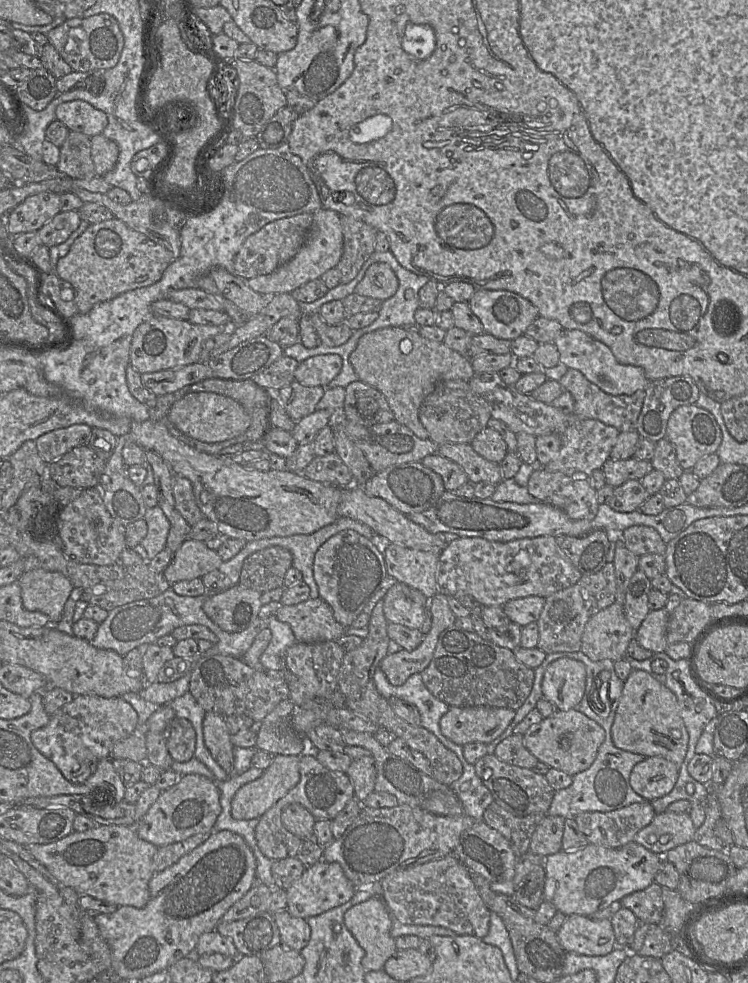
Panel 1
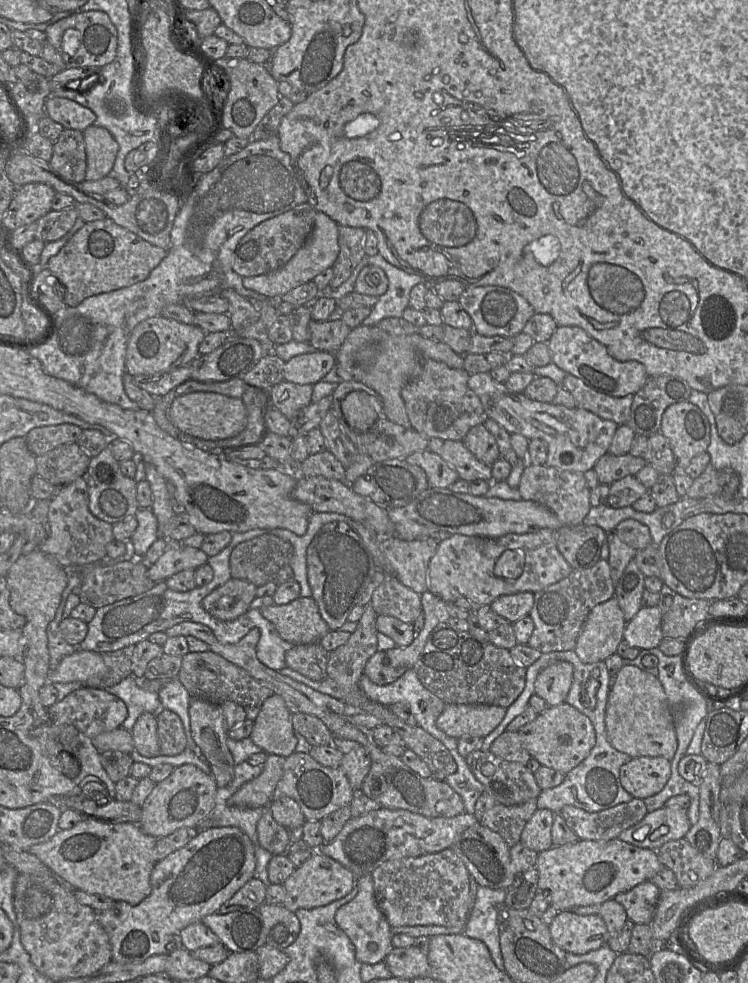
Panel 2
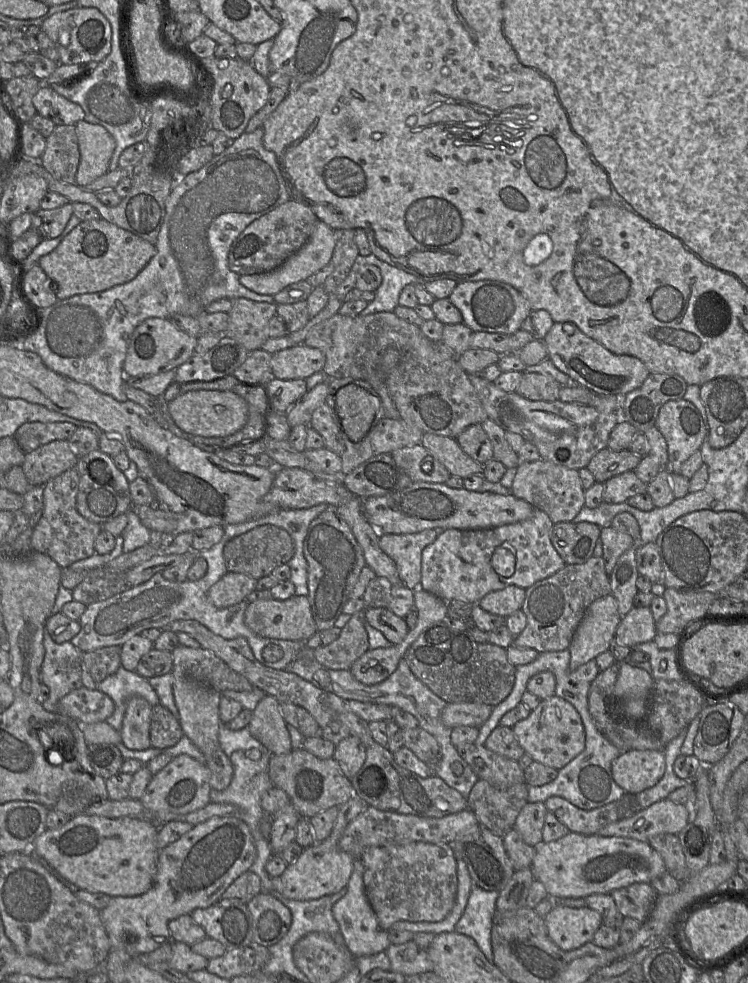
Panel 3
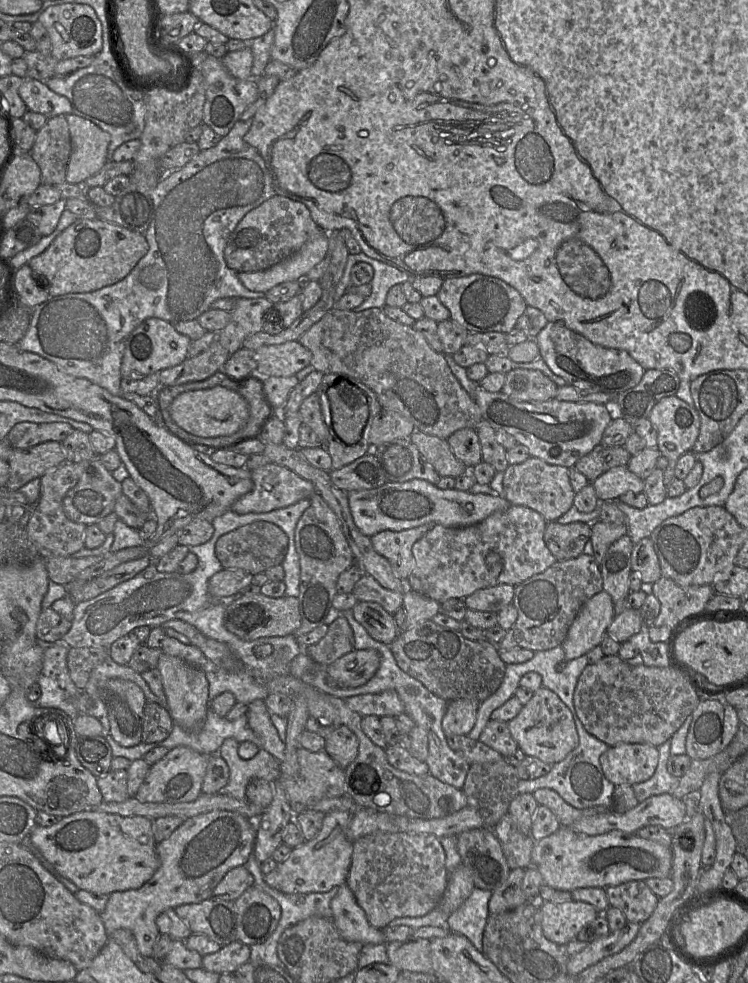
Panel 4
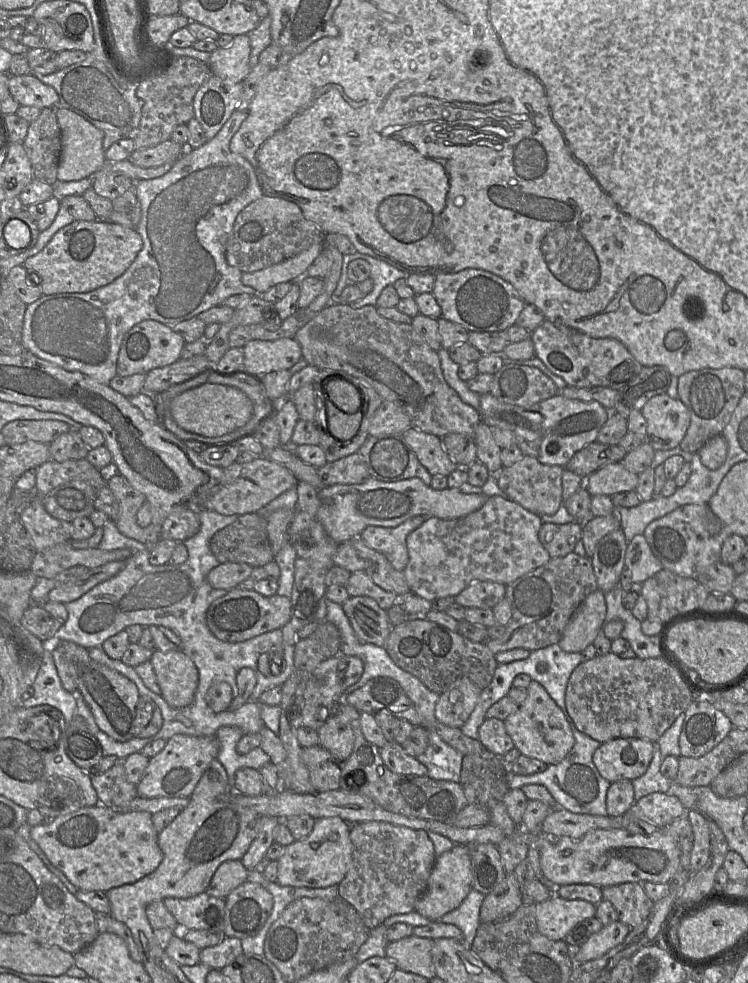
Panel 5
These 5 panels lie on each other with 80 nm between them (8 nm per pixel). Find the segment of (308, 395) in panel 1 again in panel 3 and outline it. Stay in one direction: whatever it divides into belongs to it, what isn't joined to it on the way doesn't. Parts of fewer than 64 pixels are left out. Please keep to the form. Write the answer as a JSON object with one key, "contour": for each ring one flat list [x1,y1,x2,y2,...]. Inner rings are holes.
{"contour":[[273,378,266,384,274,409,284,414,308,391,306,381,303,379,281,380]]}

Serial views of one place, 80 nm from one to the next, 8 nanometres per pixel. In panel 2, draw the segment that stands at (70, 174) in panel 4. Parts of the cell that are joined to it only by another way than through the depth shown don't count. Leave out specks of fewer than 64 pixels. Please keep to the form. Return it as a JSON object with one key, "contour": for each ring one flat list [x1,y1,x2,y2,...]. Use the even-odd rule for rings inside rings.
{"contour":[[96,125,83,132,86,152,86,181,96,181,108,176,113,168,119,145,112,134]]}

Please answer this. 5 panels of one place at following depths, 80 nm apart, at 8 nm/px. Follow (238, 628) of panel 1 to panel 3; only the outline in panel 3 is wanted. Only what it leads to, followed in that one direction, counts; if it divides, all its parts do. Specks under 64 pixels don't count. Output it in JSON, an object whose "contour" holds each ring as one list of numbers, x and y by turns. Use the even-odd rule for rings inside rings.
{"contour":[[228,571,209,589,207,599,216,608,227,608,245,602,255,589,255,579]]}

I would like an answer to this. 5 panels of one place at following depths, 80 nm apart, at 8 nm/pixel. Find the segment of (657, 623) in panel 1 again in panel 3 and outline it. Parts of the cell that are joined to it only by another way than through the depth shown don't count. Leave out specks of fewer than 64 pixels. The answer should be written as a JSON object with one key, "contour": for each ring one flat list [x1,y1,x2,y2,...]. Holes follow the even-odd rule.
{"contour":[[633,607,622,617,615,633,615,639,623,645,633,647,653,641,657,633,656,621,650,607]]}

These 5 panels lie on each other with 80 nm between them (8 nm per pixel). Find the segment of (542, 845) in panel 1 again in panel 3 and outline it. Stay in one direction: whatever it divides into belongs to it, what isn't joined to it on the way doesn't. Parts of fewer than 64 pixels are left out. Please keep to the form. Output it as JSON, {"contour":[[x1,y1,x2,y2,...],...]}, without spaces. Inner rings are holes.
{"contour":[[527,802,519,812,514,828,526,844,535,847,543,842,542,830,547,812,542,802]]}

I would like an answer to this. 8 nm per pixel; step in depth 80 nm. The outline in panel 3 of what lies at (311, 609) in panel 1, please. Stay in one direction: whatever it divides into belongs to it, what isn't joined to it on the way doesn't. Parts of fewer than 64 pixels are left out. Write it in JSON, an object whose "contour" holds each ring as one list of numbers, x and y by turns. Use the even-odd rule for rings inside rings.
{"contour":[[294,595,286,600,256,599,248,601,244,621,254,634,264,638,304,642,318,631,307,596]]}

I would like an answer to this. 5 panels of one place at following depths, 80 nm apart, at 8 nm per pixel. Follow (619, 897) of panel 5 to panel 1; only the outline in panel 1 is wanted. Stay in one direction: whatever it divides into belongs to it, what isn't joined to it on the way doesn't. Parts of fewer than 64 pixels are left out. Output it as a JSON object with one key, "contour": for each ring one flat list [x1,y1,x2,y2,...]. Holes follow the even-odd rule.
{"contour":[[653,882,646,889,626,895,620,906,631,910,639,923,659,924,662,920,664,903,662,887]]}

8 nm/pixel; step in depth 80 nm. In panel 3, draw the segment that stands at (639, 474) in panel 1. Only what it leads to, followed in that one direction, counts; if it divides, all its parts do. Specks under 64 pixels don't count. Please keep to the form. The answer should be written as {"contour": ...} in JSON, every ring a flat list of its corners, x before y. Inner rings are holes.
{"contour":[[606,447,593,456,586,468,596,482,604,483,614,476,634,471,641,458,628,450,613,451]]}

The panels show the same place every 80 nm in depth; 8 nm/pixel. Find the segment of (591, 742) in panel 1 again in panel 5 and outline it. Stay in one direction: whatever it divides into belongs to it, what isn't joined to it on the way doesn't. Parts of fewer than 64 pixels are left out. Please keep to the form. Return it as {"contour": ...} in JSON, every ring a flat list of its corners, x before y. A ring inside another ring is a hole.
{"contour":[[532,680,526,689,526,700,515,713,504,720,506,732,522,755,540,760,548,766,555,765,561,762,574,746,572,729,562,709,540,683]]}

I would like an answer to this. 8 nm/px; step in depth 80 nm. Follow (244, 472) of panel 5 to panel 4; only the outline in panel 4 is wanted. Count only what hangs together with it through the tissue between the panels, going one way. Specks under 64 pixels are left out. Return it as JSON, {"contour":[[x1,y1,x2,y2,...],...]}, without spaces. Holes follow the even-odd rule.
{"contour":[[272,462,251,470,251,478,252,490,236,500,230,508,231,511,238,514,270,512,291,506,300,500,309,499,316,493,314,485,310,481,303,479,287,467]]}

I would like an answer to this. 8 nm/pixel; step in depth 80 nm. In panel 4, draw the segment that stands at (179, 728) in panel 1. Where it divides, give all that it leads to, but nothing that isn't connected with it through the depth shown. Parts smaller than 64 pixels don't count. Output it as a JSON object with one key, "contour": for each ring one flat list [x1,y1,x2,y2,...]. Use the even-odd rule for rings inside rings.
{"contour":[[147,701,143,711,143,742,162,742,169,737,175,722,170,712,158,703]]}

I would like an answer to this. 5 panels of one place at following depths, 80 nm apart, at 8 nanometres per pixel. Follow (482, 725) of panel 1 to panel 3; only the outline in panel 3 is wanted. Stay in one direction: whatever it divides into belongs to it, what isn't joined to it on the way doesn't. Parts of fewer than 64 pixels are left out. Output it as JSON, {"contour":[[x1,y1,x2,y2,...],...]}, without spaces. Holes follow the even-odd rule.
{"contour":[[447,703,440,718,450,729,458,726,480,728,489,719,493,708,482,703]]}

